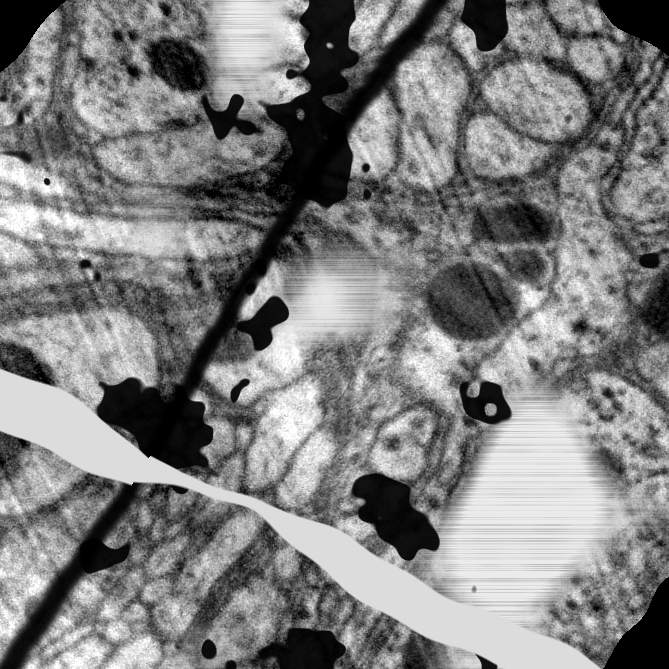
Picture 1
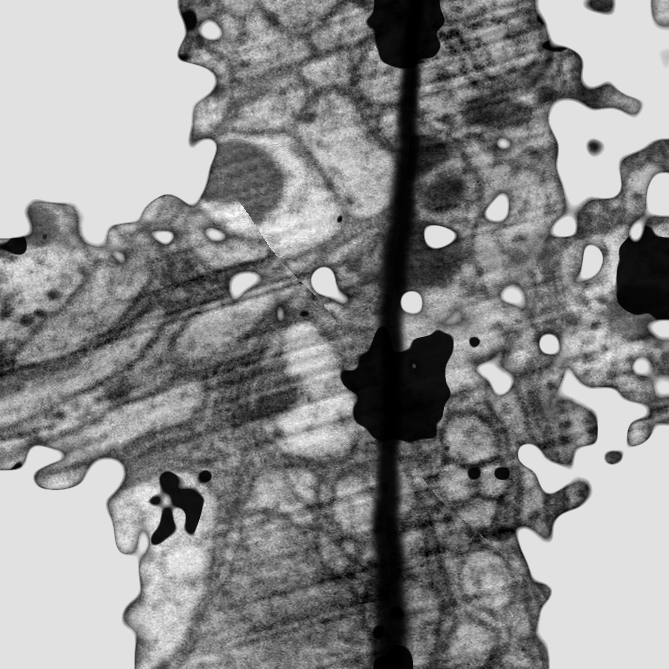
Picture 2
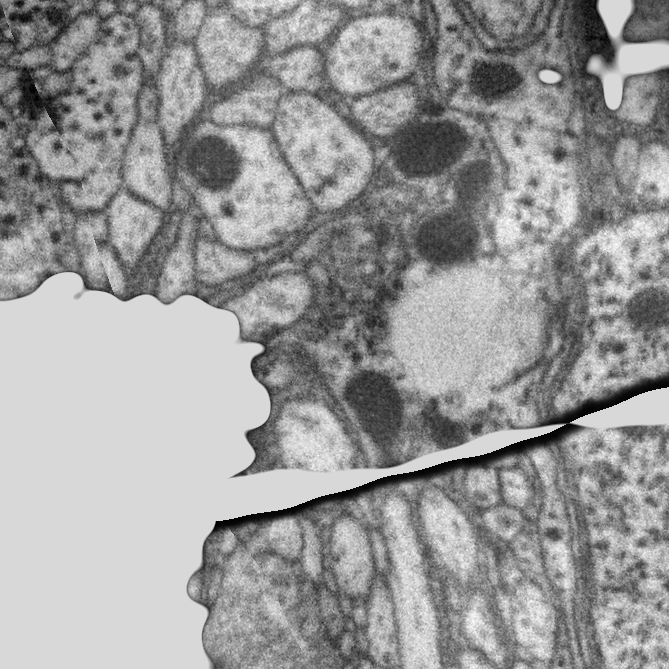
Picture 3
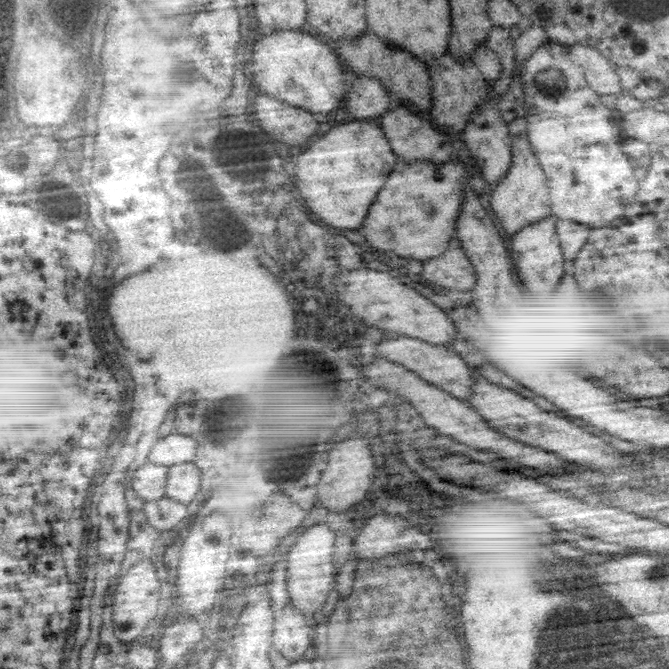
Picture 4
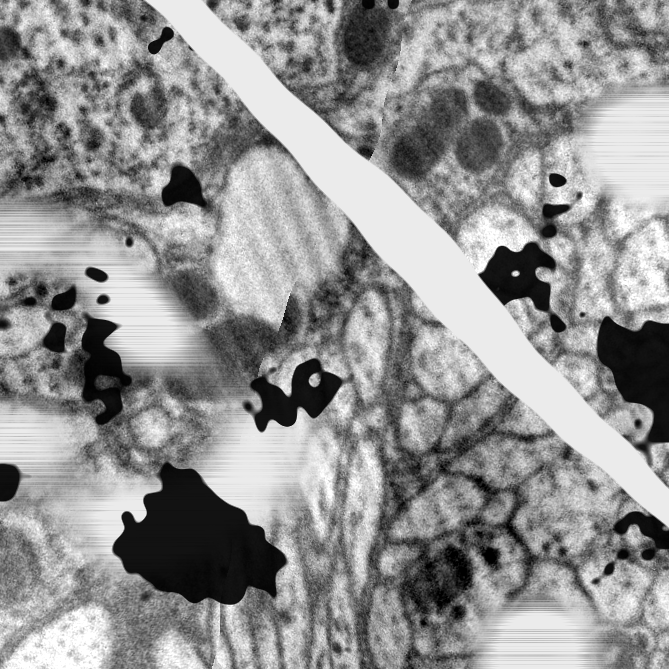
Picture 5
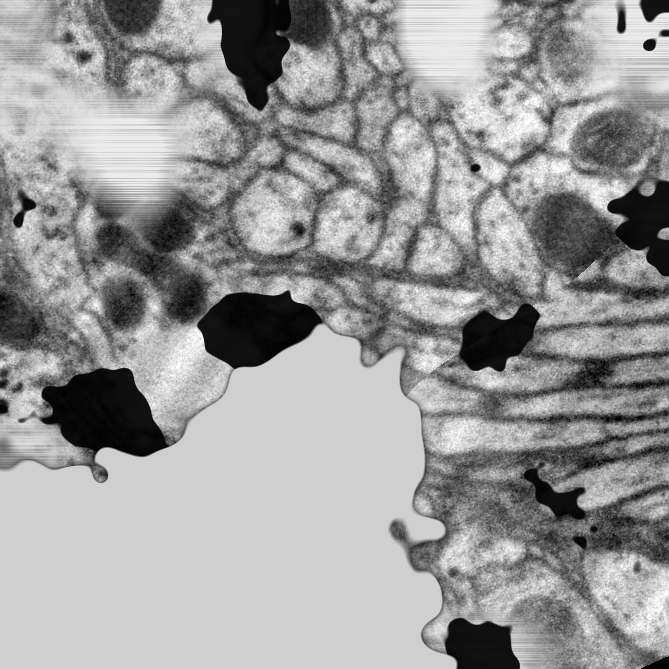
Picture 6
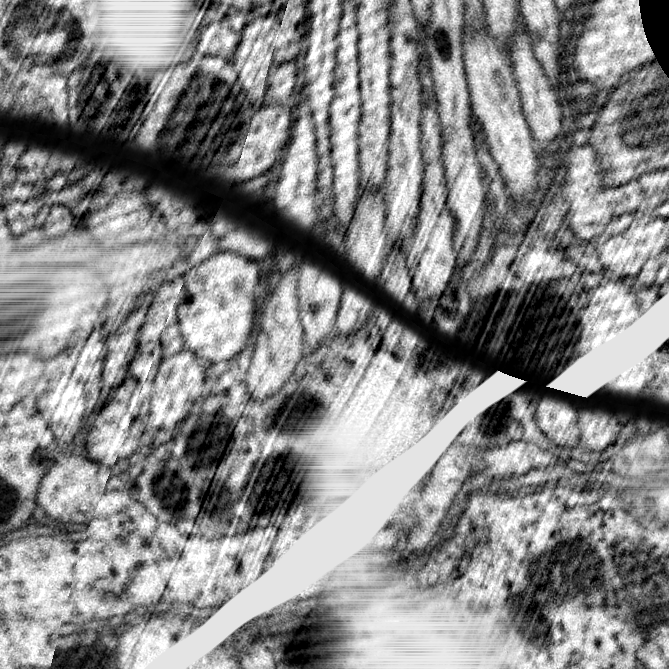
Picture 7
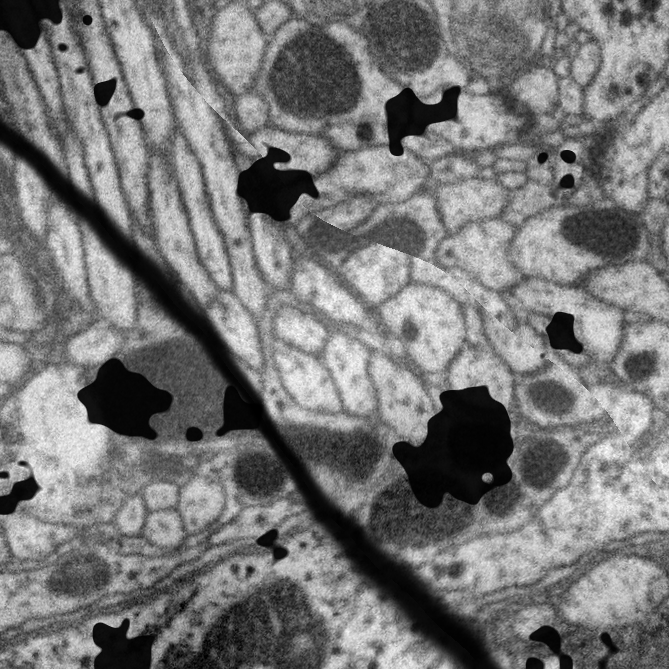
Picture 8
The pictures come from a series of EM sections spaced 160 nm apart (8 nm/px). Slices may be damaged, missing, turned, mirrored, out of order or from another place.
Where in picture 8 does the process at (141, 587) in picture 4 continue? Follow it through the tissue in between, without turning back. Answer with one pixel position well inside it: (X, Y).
(29, 538)

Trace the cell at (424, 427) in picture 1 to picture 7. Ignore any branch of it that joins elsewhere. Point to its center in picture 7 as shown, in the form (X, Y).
(558, 418)

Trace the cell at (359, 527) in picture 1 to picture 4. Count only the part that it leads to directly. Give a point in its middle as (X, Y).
(164, 515)

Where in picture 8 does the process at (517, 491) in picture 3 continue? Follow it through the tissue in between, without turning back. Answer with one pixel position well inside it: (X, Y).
(162, 528)

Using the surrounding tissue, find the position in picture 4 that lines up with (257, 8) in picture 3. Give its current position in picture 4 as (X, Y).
(413, 24)

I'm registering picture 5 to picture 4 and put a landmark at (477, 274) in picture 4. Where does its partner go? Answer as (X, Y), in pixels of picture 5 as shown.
(430, 443)

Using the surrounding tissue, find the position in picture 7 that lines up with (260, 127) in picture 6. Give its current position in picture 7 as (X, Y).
(104, 372)

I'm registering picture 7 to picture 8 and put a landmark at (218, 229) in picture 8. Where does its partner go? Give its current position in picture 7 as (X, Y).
(334, 196)

